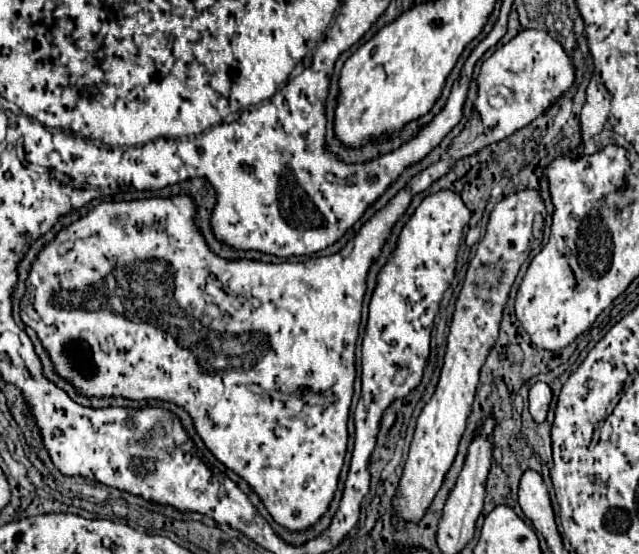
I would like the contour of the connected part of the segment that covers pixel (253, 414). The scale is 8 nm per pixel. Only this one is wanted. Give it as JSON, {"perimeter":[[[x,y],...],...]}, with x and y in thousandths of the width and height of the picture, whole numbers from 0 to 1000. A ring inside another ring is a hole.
{"perimeter":[[[847,52],[815,56],[756,110],[740,204],[690,291],[646,319],[603,377],[565,410],[537,453],[518,464],[487,464],[474,475],[402,475],[383,468],[358,475],[327,457],[302,399],[305,366],[293,352],[158,366],[124,392],[124,399],[99,410],[83,435],[61,449],[45,486],[30,572],[58,601],[67,630],[77,637],[83,670],[111,691],[124,713],[136,720],[192,717],[205,724],[249,720],[277,727],[302,756],[321,807],[355,847],[390,872],[427,940],[449,958],[477,958],[515,922],[531,872],[546,789],[543,762],[556,688],[556,619],[574,525],[574,493],[596,460],[612,413],[653,348],[700,316],[718,287],[793,251],[847,211],[890,164],[897,146],[897,106],[872,70]],[[778,153],[800,161],[803,186],[790,186],[787,193],[765,190],[762,168]],[[371,525],[390,529],[374,536]],[[161,543],[174,547],[174,561],[158,554]]]}

